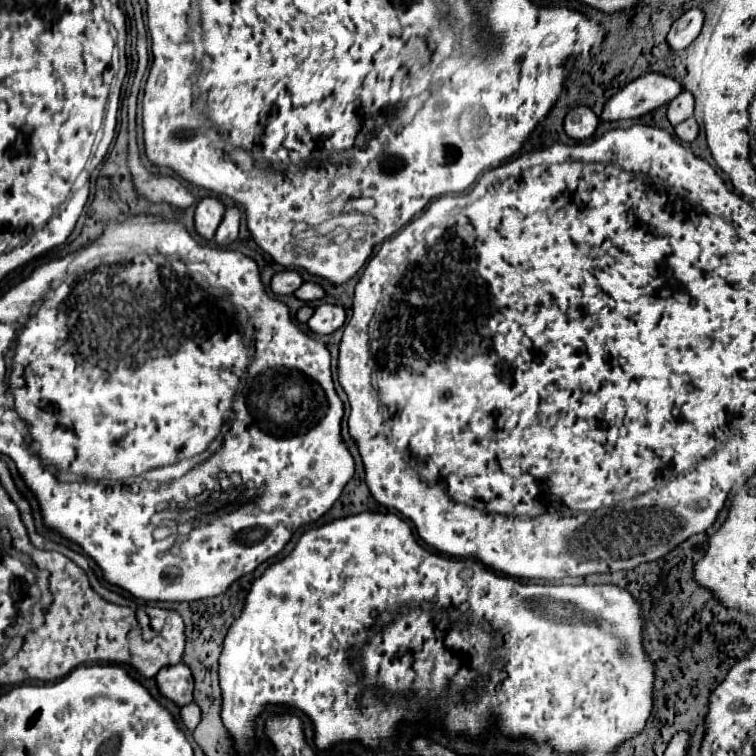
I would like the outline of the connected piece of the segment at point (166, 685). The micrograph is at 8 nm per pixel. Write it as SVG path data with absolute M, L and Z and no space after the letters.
M184 663L168 669L160 669L160 673L156 675L156 683L158 683L160 695L174 701L178 707L188 705L192 701L194 679L190 669Z

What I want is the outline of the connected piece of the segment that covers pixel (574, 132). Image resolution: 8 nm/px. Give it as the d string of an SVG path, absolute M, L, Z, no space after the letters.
M584 105L570 109L564 119L564 131L574 141L584 141L592 137L592 133L596 131L596 125L598 125L598 117L590 107L584 107Z

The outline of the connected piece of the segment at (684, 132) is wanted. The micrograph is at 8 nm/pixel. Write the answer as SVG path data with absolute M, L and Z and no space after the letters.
M690 117L690 119L682 121L682 123L678 123L674 127L674 131L676 131L678 139L682 139L682 141L694 141L696 135L698 135L698 123L696 123L694 117Z

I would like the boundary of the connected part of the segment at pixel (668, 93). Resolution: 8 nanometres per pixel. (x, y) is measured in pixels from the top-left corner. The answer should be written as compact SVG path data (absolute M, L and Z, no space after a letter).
M658 73L638 77L608 99L602 111L602 121L642 117L656 107L670 103L680 91L682 85L672 77L664 77Z

